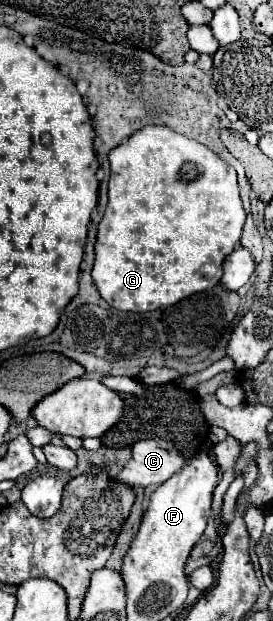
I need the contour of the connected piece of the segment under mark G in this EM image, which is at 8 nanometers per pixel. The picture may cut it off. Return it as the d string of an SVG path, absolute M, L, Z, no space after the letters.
M148 125L140 131L136 131L128 143L118 145L116 149L110 151L108 155L110 159L110 183L108 183L108 207L104 213L104 219L98 225L98 235L96 235L96 261L92 267L92 279L94 285L100 293L100 297L114 309L120 311L134 311L134 313L144 313L144 311L154 311L154 309L162 309L162 307L170 307L174 303L178 303L180 299L200 293L204 289L214 287L220 281L222 275L222 261L234 251L236 243L242 237L244 231L244 207L240 201L240 191L238 191L238 181L236 181L236 171L234 167L230 167L228 163L224 163L216 153L212 153L208 147L172 131L160 125Z

